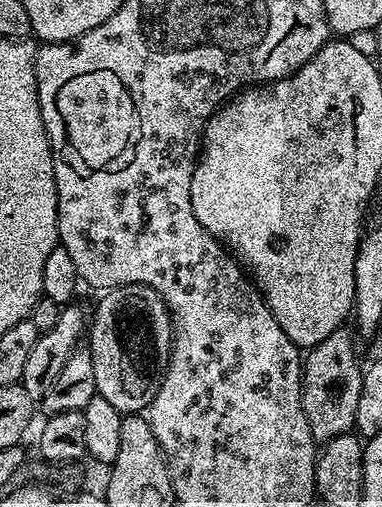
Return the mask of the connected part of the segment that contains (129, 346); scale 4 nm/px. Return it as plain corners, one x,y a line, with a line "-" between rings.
124,285
123,287
115,287
114,289
102,292
101,297
94,307
93,313
91,309
91,320
87,325
87,347
91,351
91,363
95,367
95,387
97,388
97,396
107,399
107,403
111,403
111,407
115,407
123,415
137,415
142,411
148,410
149,404
155,399
155,395
161,386
160,380
153,379
149,381
149,377
145,374
145,349
144,345
157,345
160,341
168,342
173,336
173,323
169,320
169,308
163,303
163,299
151,287
146,285

